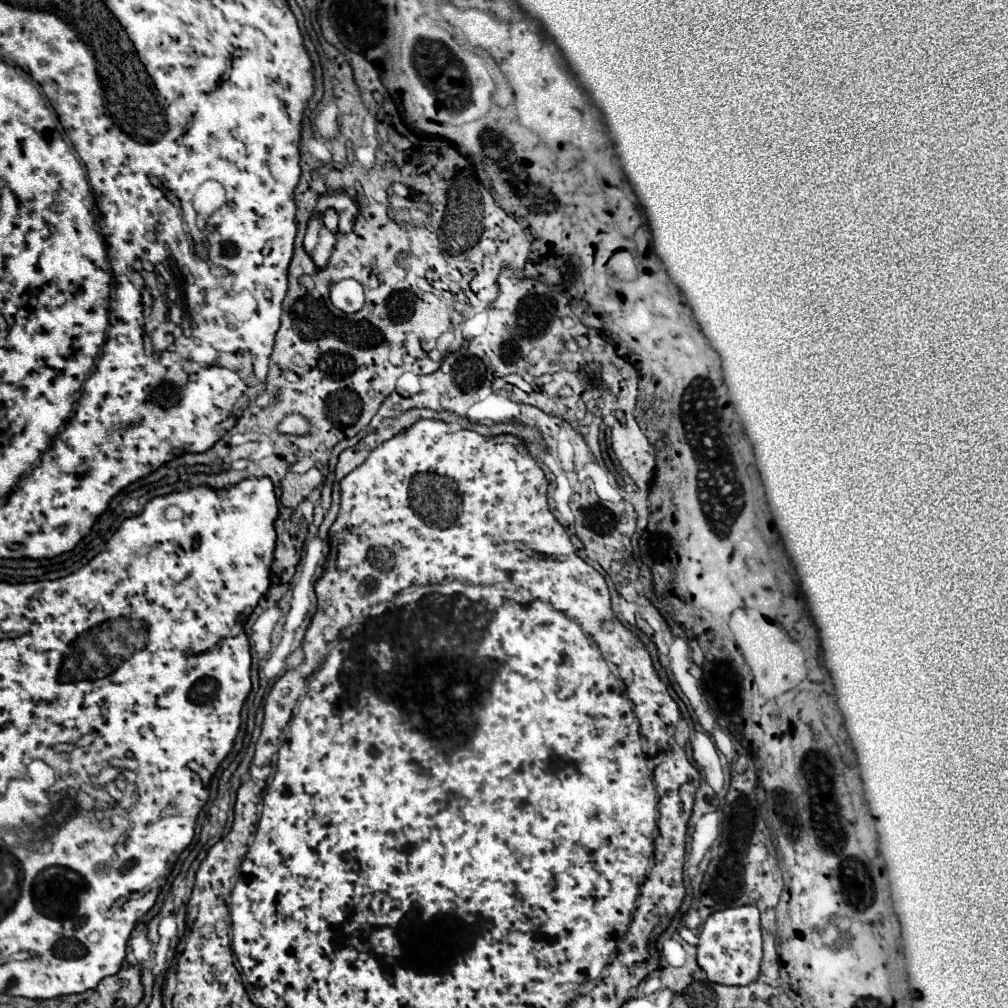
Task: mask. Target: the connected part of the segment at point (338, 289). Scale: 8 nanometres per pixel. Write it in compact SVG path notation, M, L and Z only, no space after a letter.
M352 278L340 280L338 284L332 286L330 300L332 300L332 304L338 310L342 310L346 314L358 312L364 306L364 290L362 290L362 284L356 282L356 280L352 280Z

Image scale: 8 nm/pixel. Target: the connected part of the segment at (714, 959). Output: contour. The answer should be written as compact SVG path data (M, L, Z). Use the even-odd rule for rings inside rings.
M738 906L714 912L704 922L698 936L698 964L710 982L746 986L758 978L762 960L760 912L756 906Z

